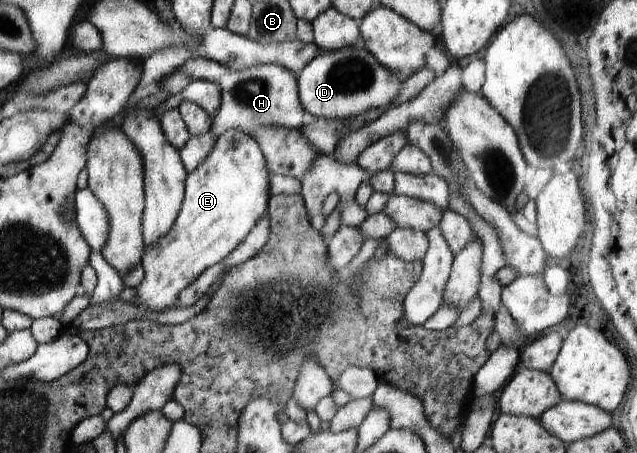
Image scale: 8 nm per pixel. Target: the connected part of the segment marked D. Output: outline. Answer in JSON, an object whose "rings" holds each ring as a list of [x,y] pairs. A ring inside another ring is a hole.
{"rings":[[[361,43],[320,52],[296,76],[303,109],[314,117],[326,119],[351,119],[368,109],[386,110],[398,97],[405,78],[382,67]]]}

